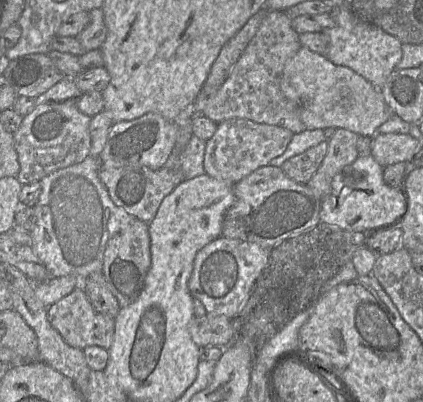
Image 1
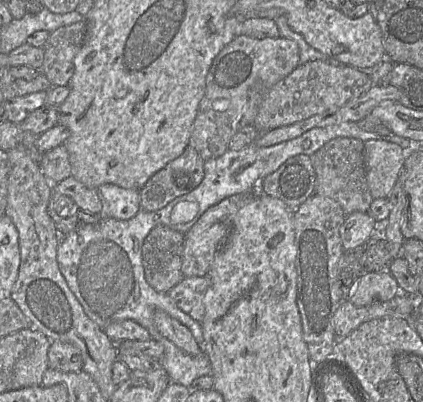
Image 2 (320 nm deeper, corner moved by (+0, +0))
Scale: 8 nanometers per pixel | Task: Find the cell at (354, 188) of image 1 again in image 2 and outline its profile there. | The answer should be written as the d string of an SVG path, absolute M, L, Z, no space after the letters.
M352 212L346 216L339 230L345 251L366 244L378 223L367 212Z

